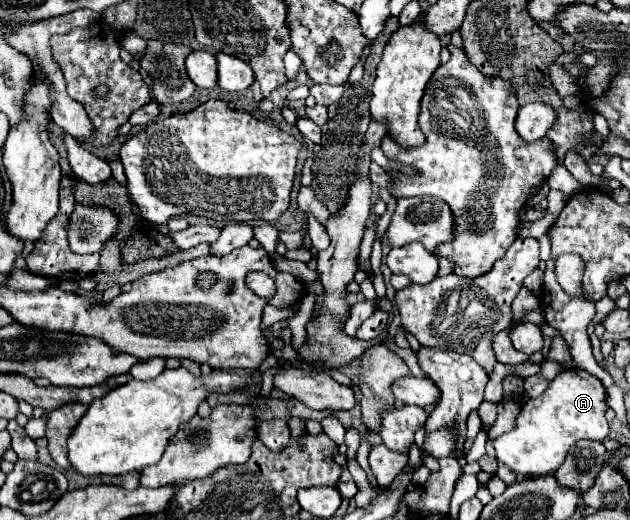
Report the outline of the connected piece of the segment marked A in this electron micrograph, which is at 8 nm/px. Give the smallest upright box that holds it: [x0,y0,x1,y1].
[494,370,610,474]

